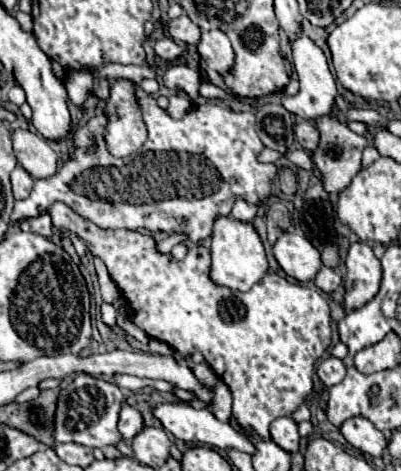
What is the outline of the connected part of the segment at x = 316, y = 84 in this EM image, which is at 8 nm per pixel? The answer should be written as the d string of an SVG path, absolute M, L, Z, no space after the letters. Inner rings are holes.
M299 34L295 40L291 40L291 50L293 50L293 64L295 64L295 70L299 74L301 90L295 96L287 96L287 94L281 92L281 104L291 114L297 114L305 120L315 120L323 114L329 114L333 100L337 96L337 88L335 88L335 78L329 70L329 64L327 64L323 50L311 38L307 38L305 34Z

